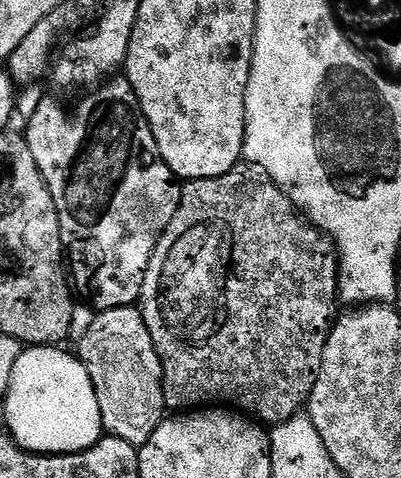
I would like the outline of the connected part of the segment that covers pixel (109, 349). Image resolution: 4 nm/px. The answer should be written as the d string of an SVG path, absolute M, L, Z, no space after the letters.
M131 306L100 312L79 340L79 347L79 358L91 377L91 385L95 385L95 397L99 397L102 428L112 438L141 448L166 418L167 408L159 353L153 348L140 310Z

